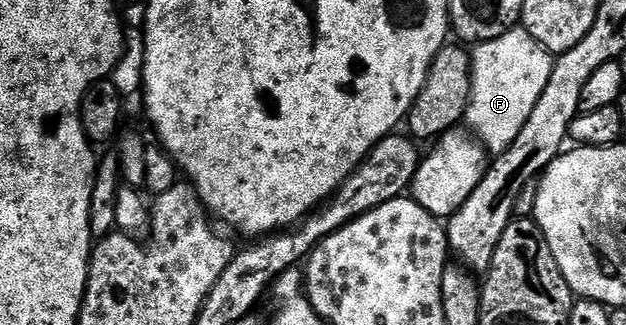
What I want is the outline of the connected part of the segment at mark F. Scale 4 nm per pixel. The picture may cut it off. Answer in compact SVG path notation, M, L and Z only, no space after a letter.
M522 25L511 27L502 37L494 37L471 48L472 88L468 107L464 110L463 122L477 143L493 156L501 155L514 137L522 133L522 125L530 121L546 81L550 81L554 57Z

